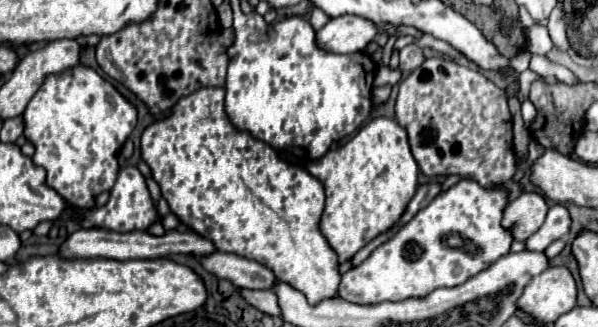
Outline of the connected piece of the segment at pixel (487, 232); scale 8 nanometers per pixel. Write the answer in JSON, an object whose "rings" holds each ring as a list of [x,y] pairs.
{"rings":[[[461,179],[457,185],[441,191],[361,265],[351,267],[341,279],[339,297],[357,301],[357,305],[379,305],[385,301],[405,301],[405,297],[427,297],[433,289],[465,283],[509,253],[515,241],[513,231],[501,225],[507,203],[507,189],[487,189],[473,179]]]}

